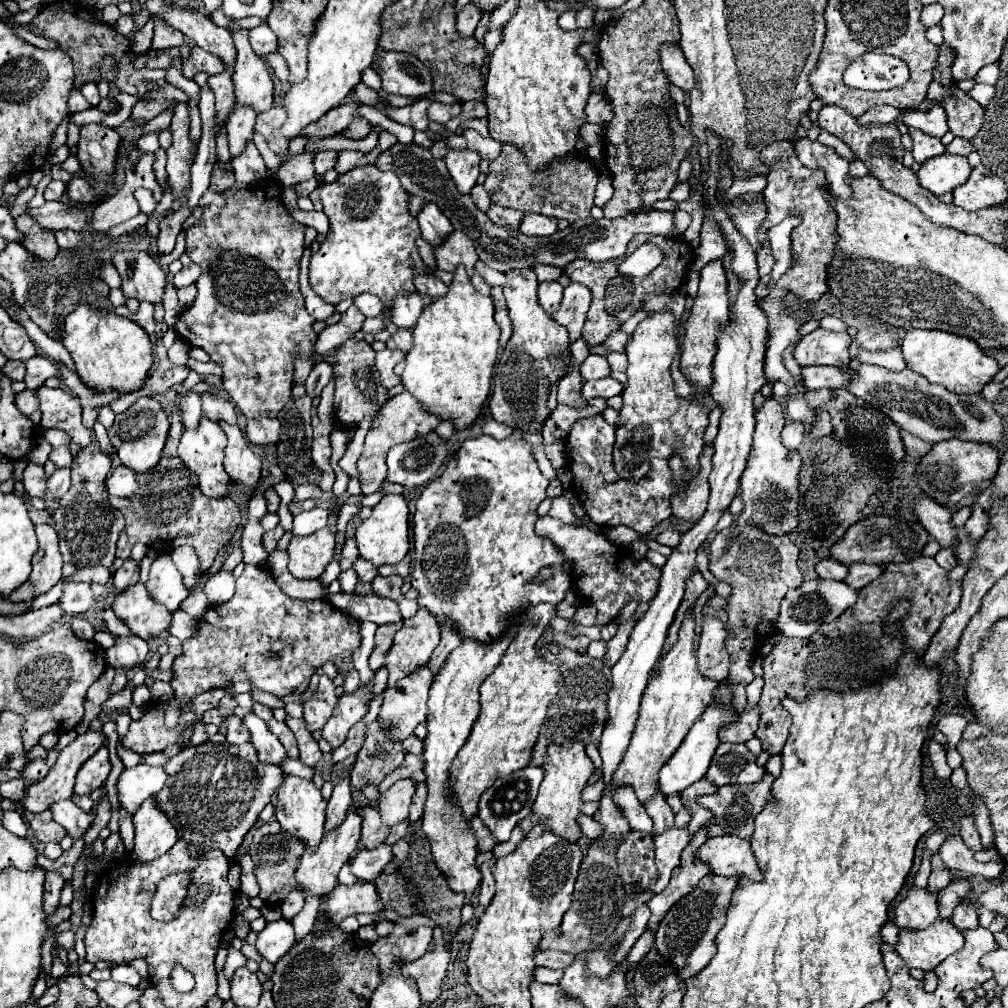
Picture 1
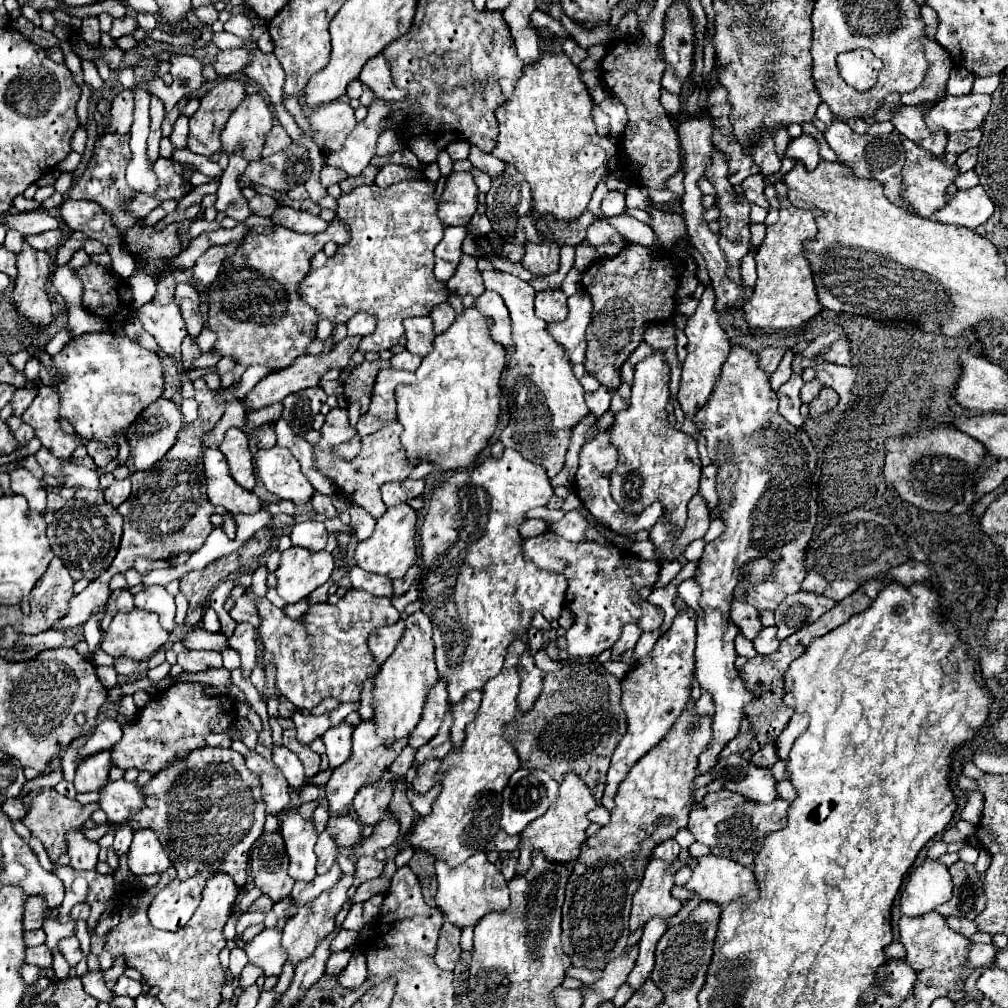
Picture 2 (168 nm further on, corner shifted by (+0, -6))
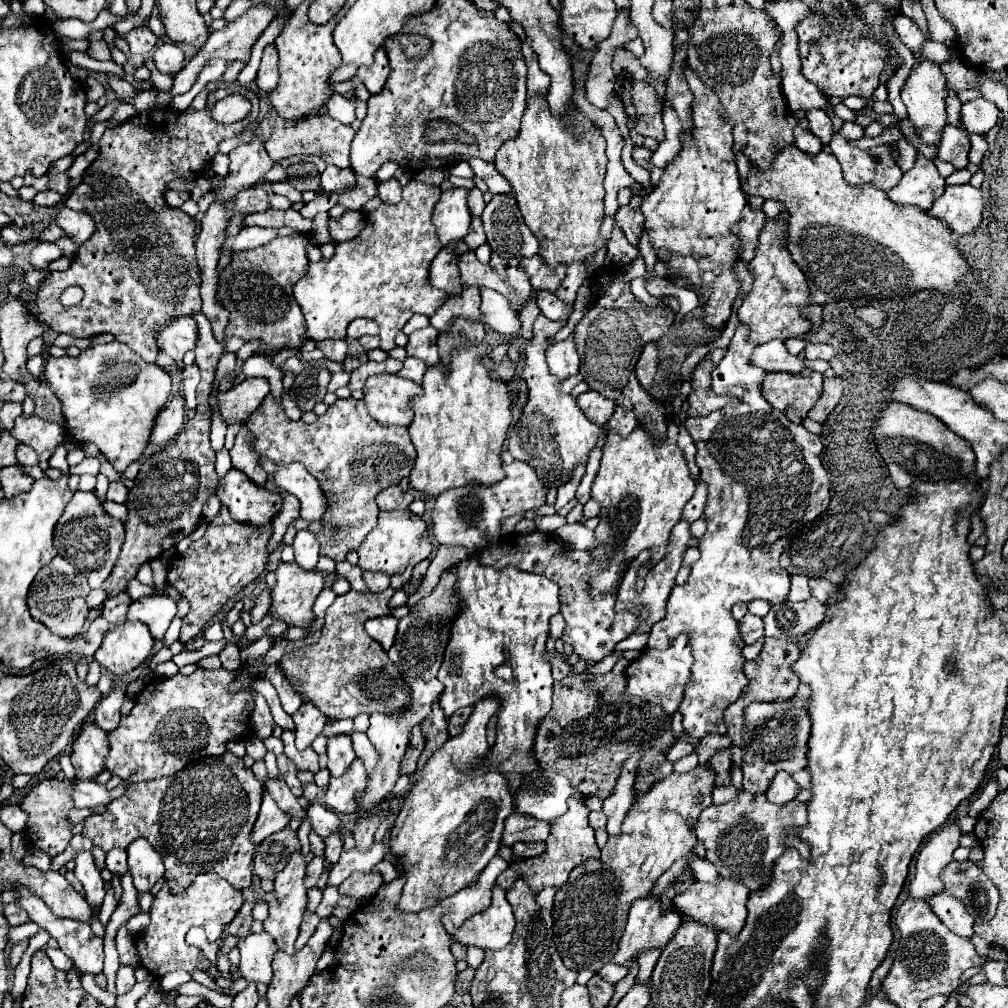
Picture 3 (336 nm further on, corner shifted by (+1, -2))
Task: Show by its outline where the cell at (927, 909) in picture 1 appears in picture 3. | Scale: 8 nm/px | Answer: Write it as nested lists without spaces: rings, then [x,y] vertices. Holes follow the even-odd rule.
[[[959,820],[941,826],[941,830],[931,834],[917,856],[917,874],[909,886],[911,898],[927,898],[943,890],[939,874],[953,860],[953,852],[959,846],[961,834]]]

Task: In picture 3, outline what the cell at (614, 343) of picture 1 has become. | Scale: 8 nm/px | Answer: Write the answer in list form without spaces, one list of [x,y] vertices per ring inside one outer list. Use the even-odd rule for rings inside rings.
[[[647,344],[639,362],[637,362],[637,380],[641,382],[641,386],[645,390],[651,390],[653,386],[653,376],[655,376],[655,370],[657,370],[657,350],[653,344]]]

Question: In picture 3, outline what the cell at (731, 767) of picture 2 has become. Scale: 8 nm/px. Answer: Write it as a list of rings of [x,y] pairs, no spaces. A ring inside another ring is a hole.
[[[779,772],[771,784],[771,788],[767,790],[767,800],[771,800],[773,804],[787,804],[791,802],[799,792],[799,784],[791,778],[791,774],[787,772]]]

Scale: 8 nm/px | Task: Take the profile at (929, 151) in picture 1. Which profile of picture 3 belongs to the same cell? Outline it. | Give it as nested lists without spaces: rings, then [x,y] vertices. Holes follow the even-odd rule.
[[[915,60],[903,88],[901,88],[901,98],[907,106],[907,114],[909,120],[913,122],[913,126],[919,132],[919,138],[925,144],[937,144],[941,140],[943,134],[943,126],[947,124],[947,112],[945,112],[945,98],[947,98],[947,82],[945,76],[941,74],[939,66],[933,60]]]

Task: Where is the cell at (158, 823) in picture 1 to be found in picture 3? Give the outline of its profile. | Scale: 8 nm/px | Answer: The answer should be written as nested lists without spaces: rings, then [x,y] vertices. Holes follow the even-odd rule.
[[[135,840],[127,848],[127,854],[129,854],[129,872],[133,876],[137,892],[149,892],[165,872],[161,856],[153,850],[153,846],[147,840]]]

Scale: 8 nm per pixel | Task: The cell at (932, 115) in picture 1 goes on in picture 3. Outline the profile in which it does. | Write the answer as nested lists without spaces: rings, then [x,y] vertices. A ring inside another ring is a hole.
[[[985,98],[971,100],[961,108],[963,128],[973,134],[987,134],[997,124],[997,118],[999,118],[997,106]]]

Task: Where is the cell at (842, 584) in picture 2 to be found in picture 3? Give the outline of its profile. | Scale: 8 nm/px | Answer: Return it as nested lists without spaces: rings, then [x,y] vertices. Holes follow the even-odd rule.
[[[809,578],[809,590],[811,590],[811,596],[817,598],[819,602],[827,602],[827,598],[835,592],[835,586],[829,582],[829,580],[823,580],[823,578]]]

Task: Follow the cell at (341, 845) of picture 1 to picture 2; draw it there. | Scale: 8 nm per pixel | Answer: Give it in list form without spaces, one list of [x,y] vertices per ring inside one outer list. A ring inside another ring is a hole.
[[[342,874],[342,876],[338,878],[338,882],[336,882],[334,888],[324,890],[320,896],[316,896],[316,898],[310,902],[308,908],[298,908],[296,916],[286,922],[286,926],[284,926],[284,930],[282,930],[282,946],[284,946],[286,952],[288,952],[288,962],[296,964],[296,962],[308,958],[308,956],[314,952],[316,944],[318,944],[326,934],[330,934],[330,932],[334,930],[334,926],[336,926],[334,918],[336,918],[338,910],[342,908],[342,904],[348,900],[348,888],[352,886],[352,882],[354,882],[354,876],[352,876],[352,874],[350,874],[350,876],[348,876],[348,874]]]

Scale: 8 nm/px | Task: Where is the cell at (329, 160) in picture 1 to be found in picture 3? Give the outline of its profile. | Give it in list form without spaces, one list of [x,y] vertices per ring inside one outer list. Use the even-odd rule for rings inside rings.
[[[327,166],[321,174],[321,188],[327,192],[343,192],[347,188],[355,188],[355,172],[351,168]]]

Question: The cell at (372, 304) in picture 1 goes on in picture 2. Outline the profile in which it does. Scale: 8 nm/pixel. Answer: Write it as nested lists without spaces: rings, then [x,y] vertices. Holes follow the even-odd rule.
[[[356,312],[356,316],[352,316],[348,320],[348,334],[358,334],[358,336],[366,336],[372,334],[376,328],[376,318],[368,312]]]

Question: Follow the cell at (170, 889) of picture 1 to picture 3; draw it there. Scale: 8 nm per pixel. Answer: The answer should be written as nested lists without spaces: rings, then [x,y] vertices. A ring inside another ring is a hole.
[[[231,752],[223,756],[207,756],[197,762],[191,762],[187,768],[179,770],[169,778],[129,784],[123,796],[113,800],[103,814],[91,814],[89,818],[85,818],[81,834],[89,838],[93,846],[99,846],[103,852],[109,852],[111,848],[125,850],[137,838],[151,840],[151,846],[163,856],[165,864],[163,878],[173,894],[185,892],[189,884],[195,880],[195,876],[201,872],[215,872],[221,878],[225,878],[233,888],[245,890],[251,886],[253,878],[251,860],[255,846],[249,840],[251,836],[249,832],[253,830],[253,824],[257,820],[261,794],[263,794],[261,784],[257,782],[251,768],[245,768],[241,758],[233,756]]]

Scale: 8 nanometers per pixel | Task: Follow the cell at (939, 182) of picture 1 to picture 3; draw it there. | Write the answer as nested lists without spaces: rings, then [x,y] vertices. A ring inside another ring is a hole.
[[[917,156],[915,166],[903,174],[901,182],[887,196],[897,204],[915,204],[921,210],[929,210],[933,200],[945,192],[945,186],[945,178],[937,172],[935,164],[925,156]]]

